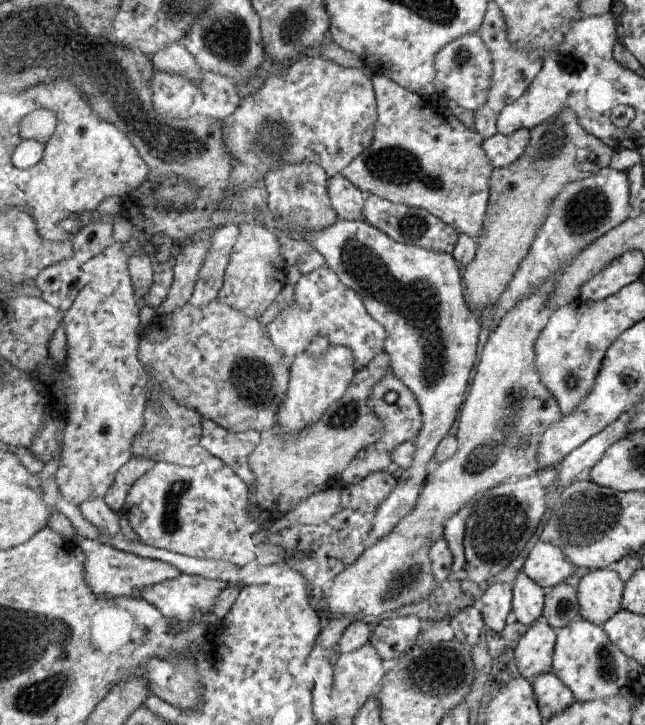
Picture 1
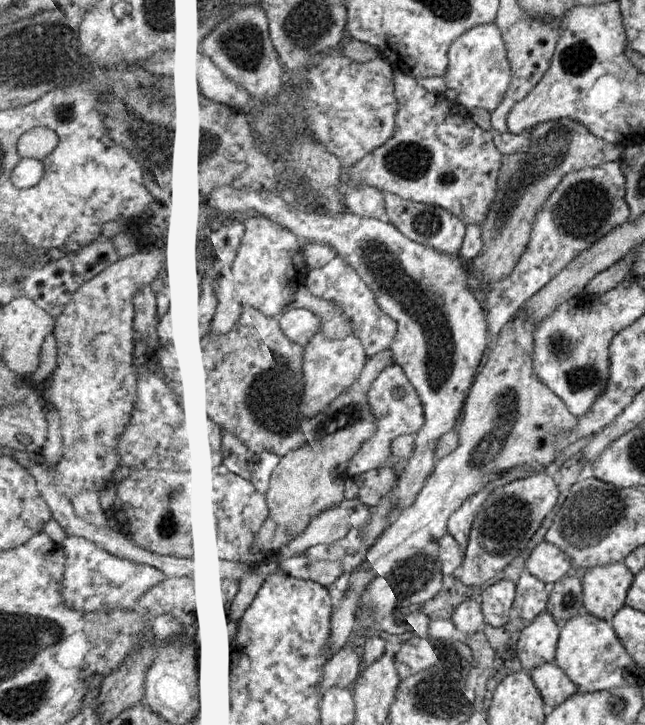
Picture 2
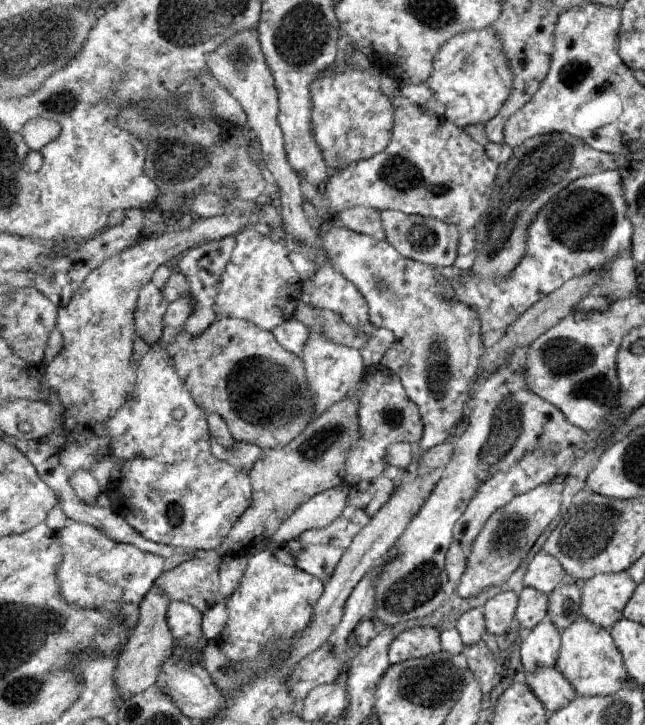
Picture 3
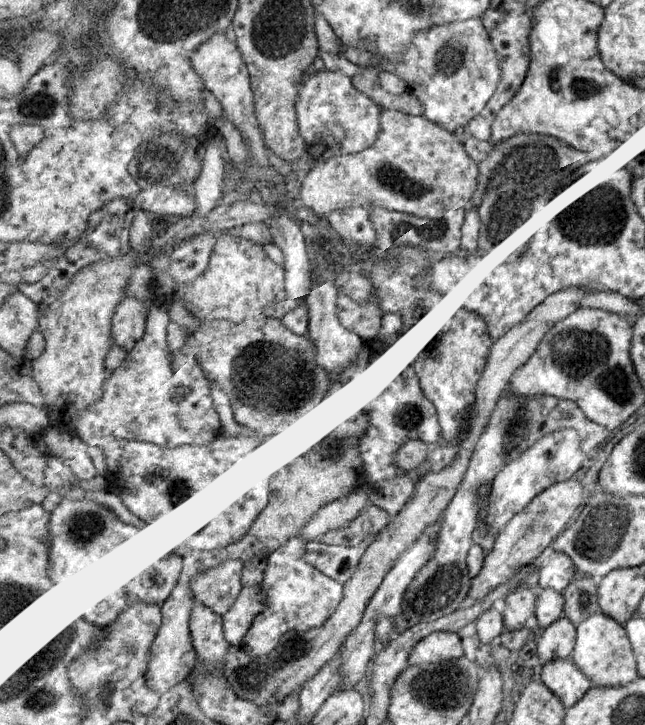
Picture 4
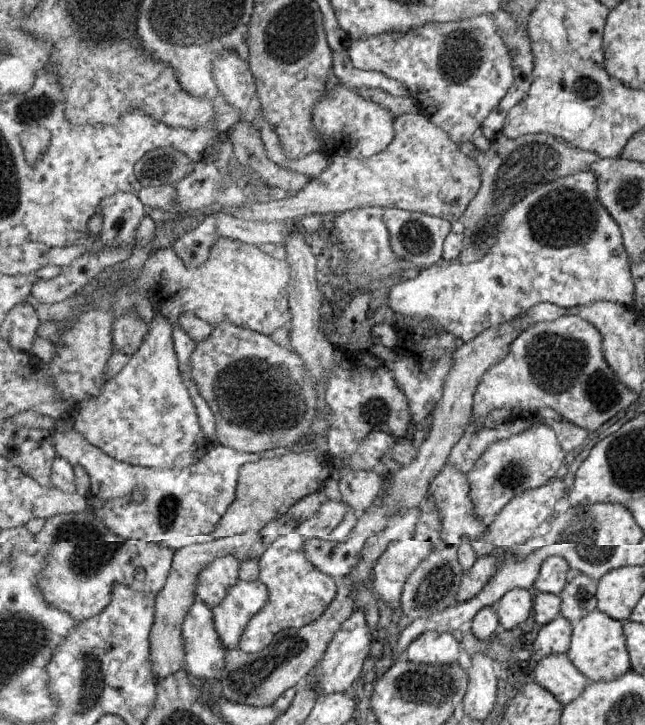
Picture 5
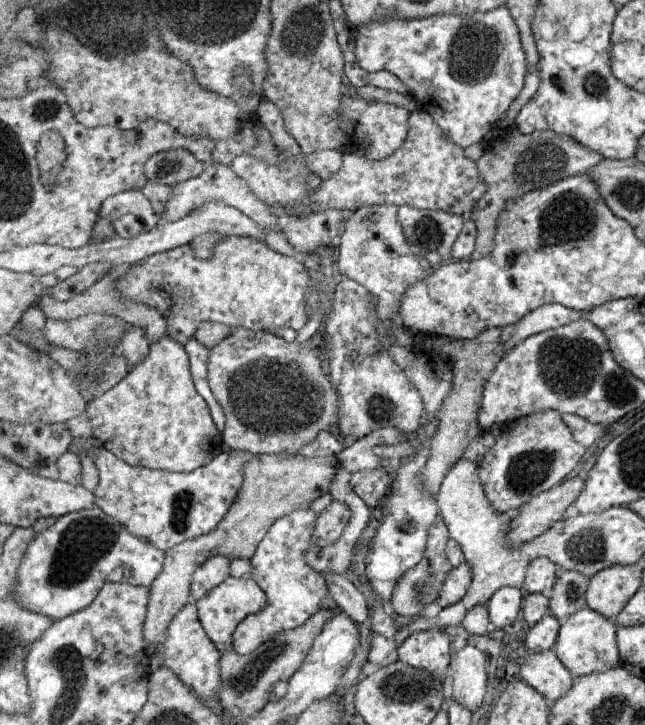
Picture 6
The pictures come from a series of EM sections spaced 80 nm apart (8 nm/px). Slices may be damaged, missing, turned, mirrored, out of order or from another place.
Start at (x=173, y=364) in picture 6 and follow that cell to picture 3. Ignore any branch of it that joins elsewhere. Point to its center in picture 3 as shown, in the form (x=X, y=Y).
(x=164, y=423)

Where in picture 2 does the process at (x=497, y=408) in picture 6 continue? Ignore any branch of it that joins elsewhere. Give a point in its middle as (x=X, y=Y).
(x=572, y=352)

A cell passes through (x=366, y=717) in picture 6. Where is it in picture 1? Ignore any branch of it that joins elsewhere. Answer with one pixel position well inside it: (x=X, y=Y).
(x=430, y=680)

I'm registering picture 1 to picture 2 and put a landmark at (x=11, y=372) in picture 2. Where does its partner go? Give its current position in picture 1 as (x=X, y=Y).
(x=19, y=368)

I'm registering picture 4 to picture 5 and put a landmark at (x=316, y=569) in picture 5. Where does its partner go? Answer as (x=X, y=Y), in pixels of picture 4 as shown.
(x=324, y=572)

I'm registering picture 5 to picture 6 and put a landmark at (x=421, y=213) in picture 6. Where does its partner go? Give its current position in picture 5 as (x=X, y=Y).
(x=410, y=213)

